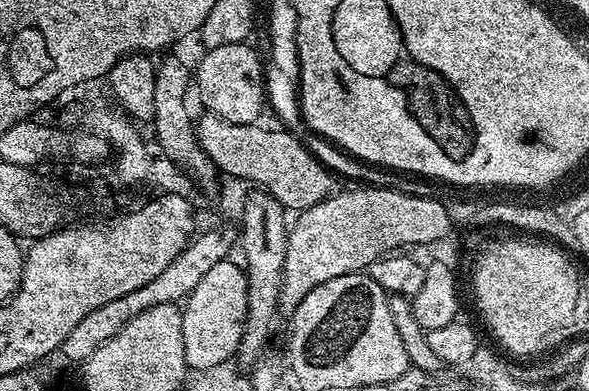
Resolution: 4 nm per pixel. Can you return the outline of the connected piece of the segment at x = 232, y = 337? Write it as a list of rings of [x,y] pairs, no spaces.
[[[226,258],[211,266],[192,294],[186,297],[182,309],[185,362],[190,369],[197,372],[232,359],[242,341],[249,283],[244,267],[231,261],[232,259]]]

